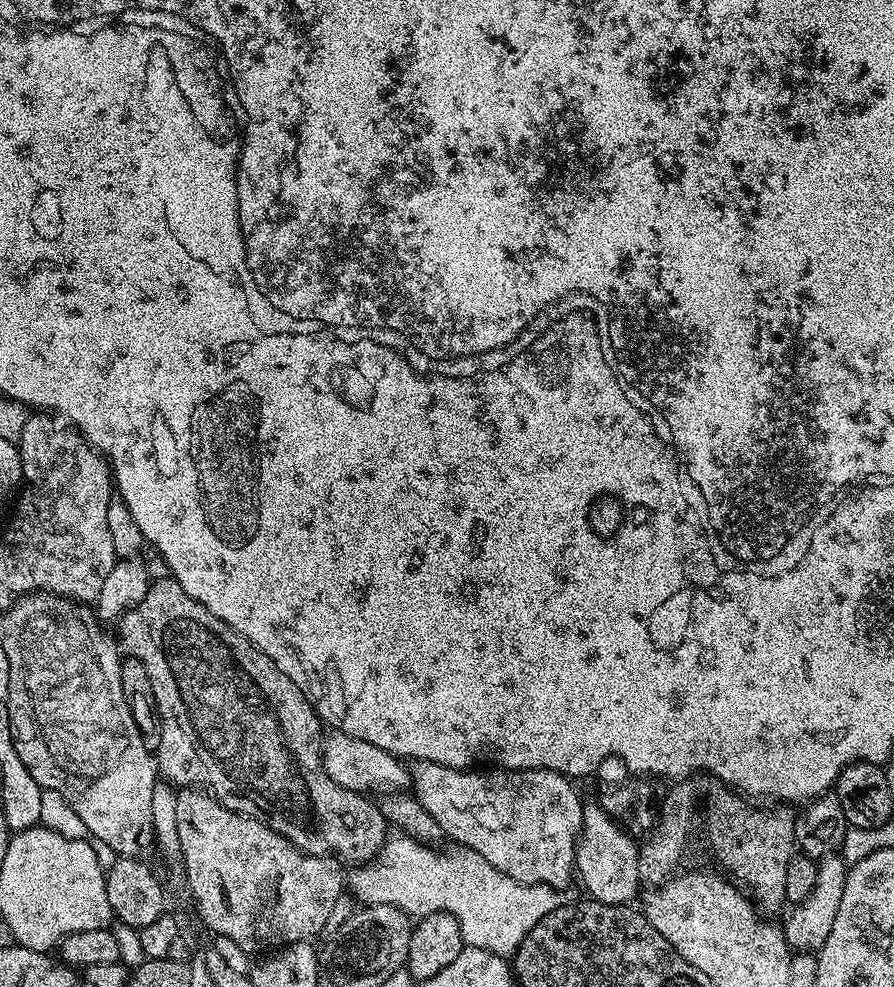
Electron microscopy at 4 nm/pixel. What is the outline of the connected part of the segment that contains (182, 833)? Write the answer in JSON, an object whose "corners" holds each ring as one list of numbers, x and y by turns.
{"corners":[[185,788,177,791,176,798,178,837,184,845,187,880,196,880,196,888,212,888,212,892,216,892,216,888,228,888,228,892,236,892,236,896,248,896,248,916,252,916,252,896,260,900,264,892,280,888,280,896,284,896,284,904,280,904,280,920,284,920,284,916,292,920,288,936,300,936,306,941,316,937,318,930,325,925,326,918,333,912,334,904,346,892,346,872,344,876,345,869,341,861,335,856,304,855,290,841,269,830,262,822,223,808,207,791]]}

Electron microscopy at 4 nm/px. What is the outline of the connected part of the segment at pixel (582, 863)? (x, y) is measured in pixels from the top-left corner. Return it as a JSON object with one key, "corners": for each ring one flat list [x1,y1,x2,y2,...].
{"corners":[[585,803,584,816,580,819,580,835,576,841,576,866,578,880,584,883,589,897,607,904,628,904,641,891,640,875,638,874,638,858,640,850,637,841,629,836,599,803]]}

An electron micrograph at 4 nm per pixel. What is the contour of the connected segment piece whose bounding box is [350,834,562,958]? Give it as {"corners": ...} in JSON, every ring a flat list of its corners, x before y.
{"corners":[[407,834,389,835,380,853,375,860,369,860,367,864,357,867,356,872,350,876,350,892,360,899,361,905,370,904,396,904,409,917,419,918,429,916,435,912,449,912,457,922,460,923,460,930,465,945,469,948,481,948,490,950,494,954,505,958,515,956,522,938,550,914,562,903,562,896,557,889,546,886,545,884,523,884,490,866,482,854,478,854,469,848,459,846,448,846,445,852,436,852,435,847,422,844,415,840,413,836]]}

